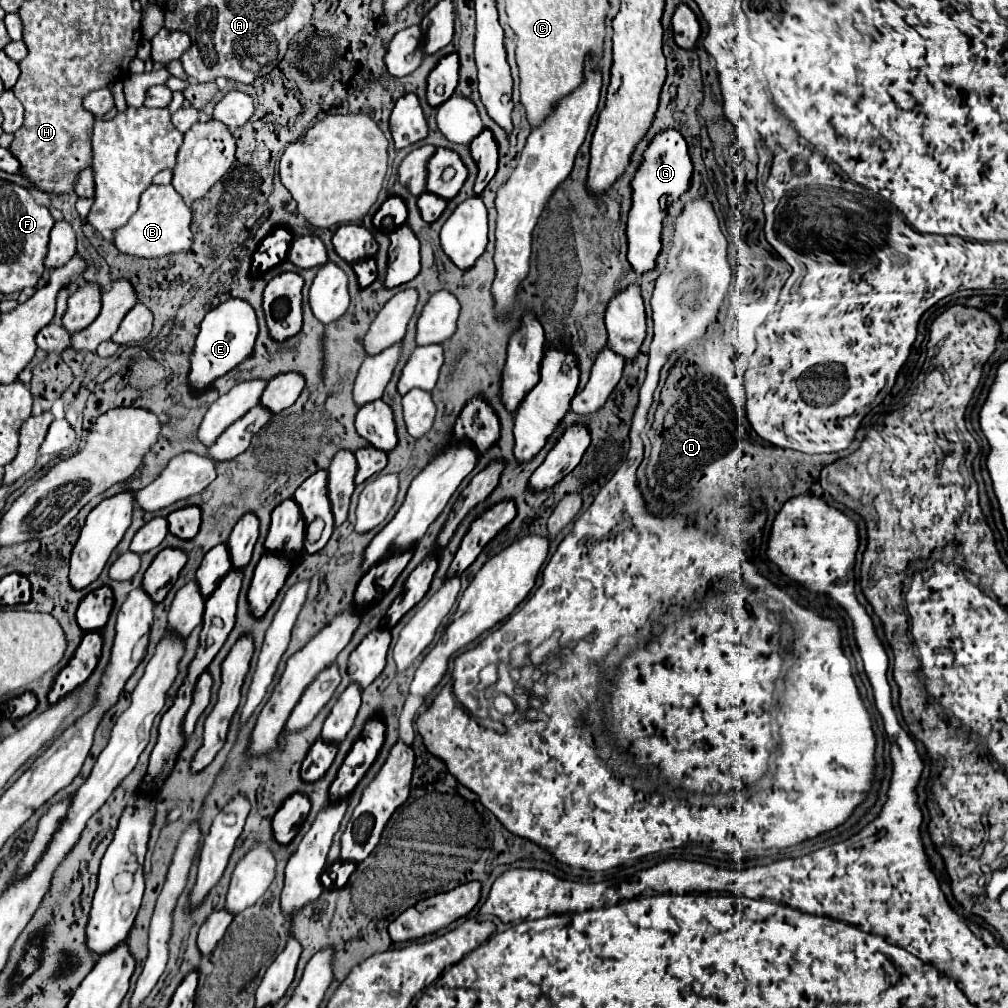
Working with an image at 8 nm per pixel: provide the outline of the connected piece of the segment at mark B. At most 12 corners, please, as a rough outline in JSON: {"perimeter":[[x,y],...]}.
{"perimeter":[[151,185],[115,231],[133,257],[189,251],[191,209],[171,185]]}

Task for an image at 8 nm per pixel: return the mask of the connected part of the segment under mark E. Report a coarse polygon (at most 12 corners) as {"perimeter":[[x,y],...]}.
{"perimeter":[[243,299],[211,309],[187,385],[205,391],[253,353],[257,317]]}

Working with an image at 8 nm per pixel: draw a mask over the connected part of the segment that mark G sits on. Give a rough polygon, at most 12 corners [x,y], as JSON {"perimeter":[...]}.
{"perimeter":[[657,131],[631,179],[625,231],[637,273],[655,267],[665,209],[689,187],[683,135]]}

